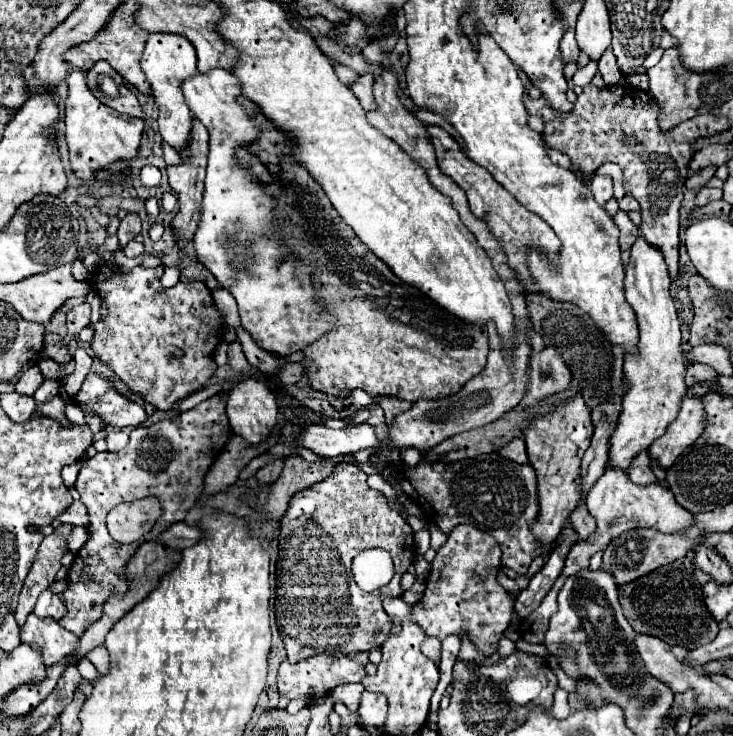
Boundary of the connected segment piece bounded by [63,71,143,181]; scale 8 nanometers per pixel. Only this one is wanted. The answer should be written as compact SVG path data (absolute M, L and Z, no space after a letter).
M71 71L67 77L69 95L65 103L65 139L69 145L69 161L73 173L83 181L97 181L97 171L109 169L115 161L131 161L137 157L143 135L143 119L125 115L125 119L99 103L89 91L81 71Z

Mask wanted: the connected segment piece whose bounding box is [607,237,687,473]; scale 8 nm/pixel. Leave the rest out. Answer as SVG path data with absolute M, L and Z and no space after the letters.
M643 237L631 249L631 261L625 269L625 299L633 307L639 323L637 353L625 355L625 377L629 389L623 397L623 413L609 439L607 467L629 471L631 461L651 447L665 433L665 427L677 417L681 399L687 393L685 357L681 351L679 319L669 295L669 271L659 249L651 247Z

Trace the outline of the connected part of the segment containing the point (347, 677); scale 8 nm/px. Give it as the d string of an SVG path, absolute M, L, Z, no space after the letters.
M313 655L305 661L299 661L295 665L291 665L289 661L283 661L279 667L279 675L277 675L277 683L279 683L279 693L285 695L287 699L295 699L305 695L309 701L315 701L319 697L325 697L329 691L333 691L337 685L341 683L353 683L353 681L361 681L361 677L365 677L365 669L361 663L357 663L353 659L353 655Z

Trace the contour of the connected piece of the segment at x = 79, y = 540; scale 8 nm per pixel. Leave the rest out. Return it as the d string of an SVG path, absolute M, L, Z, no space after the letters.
M73 527L71 537L67 539L67 547L71 553L75 553L85 545L85 541L87 541L87 529L85 527Z

